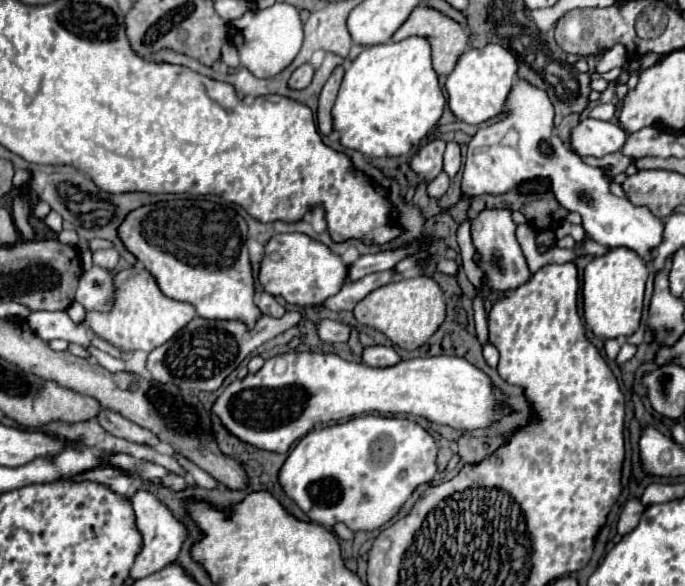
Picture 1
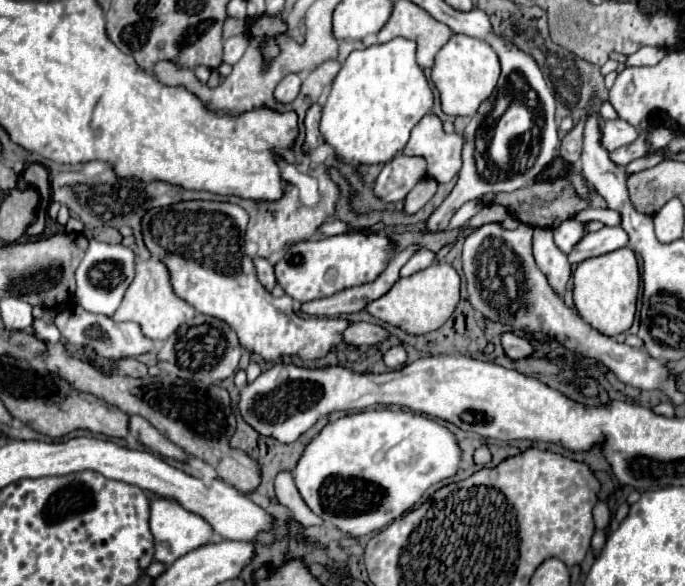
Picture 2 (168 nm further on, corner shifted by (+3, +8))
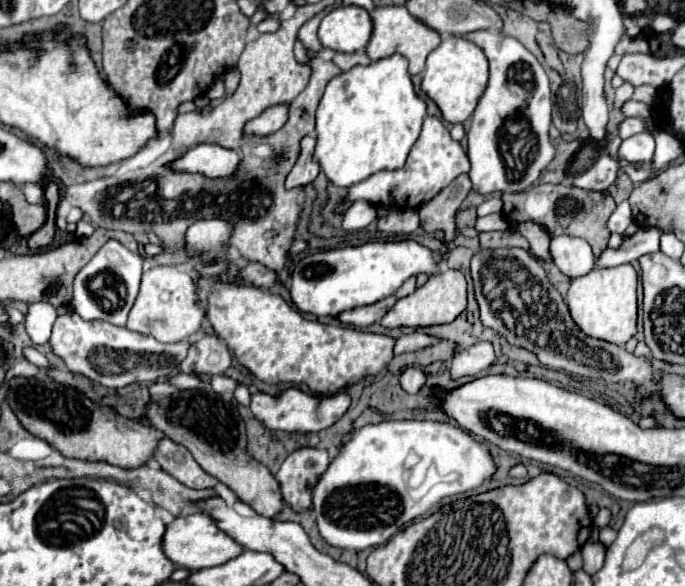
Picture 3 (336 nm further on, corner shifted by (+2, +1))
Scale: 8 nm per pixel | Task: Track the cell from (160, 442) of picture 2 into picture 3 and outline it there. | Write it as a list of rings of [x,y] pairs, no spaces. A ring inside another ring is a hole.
[[[168,437],[160,441],[160,447],[156,449],[156,461],[166,473],[190,489],[214,489],[218,485],[218,479],[208,475],[184,445],[178,445]]]

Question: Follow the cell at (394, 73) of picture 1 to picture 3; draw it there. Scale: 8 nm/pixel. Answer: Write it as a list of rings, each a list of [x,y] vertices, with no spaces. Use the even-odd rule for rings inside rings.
[[[392,55],[370,65],[352,67],[326,85],[324,97],[316,109],[314,161],[320,163],[320,169],[336,187],[352,187],[378,171],[402,169],[414,141],[420,135],[424,117],[426,103],[414,93],[414,85],[408,73],[408,61],[402,55]]]

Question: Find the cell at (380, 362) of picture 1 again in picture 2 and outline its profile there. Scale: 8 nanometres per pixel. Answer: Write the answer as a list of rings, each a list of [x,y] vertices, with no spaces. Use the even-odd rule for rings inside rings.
[[[395,346],[395,348],[391,348],[391,350],[387,350],[387,352],[383,354],[383,362],[385,362],[385,366],[387,366],[389,370],[401,368],[401,366],[405,364],[405,360],[407,360],[407,354],[405,354],[405,350],[403,350],[401,346]]]

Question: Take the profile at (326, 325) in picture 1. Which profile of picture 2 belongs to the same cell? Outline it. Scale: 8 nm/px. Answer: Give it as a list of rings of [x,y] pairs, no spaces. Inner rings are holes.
[[[351,322],[343,330],[343,340],[353,346],[371,346],[385,340],[387,336],[389,334],[381,326],[375,326],[369,322]]]

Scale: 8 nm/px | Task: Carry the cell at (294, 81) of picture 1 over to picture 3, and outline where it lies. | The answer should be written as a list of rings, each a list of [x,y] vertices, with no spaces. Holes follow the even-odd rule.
[[[288,105],[270,107],[268,111],[264,111],[262,115],[244,125],[244,135],[254,135],[254,137],[272,135],[284,125],[284,119],[288,119]]]

